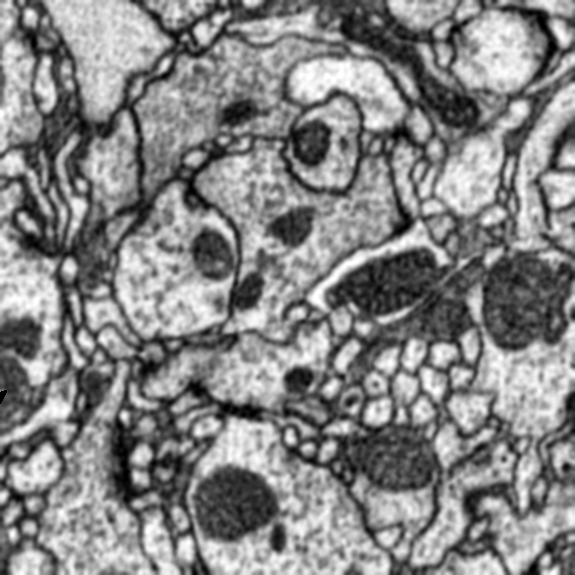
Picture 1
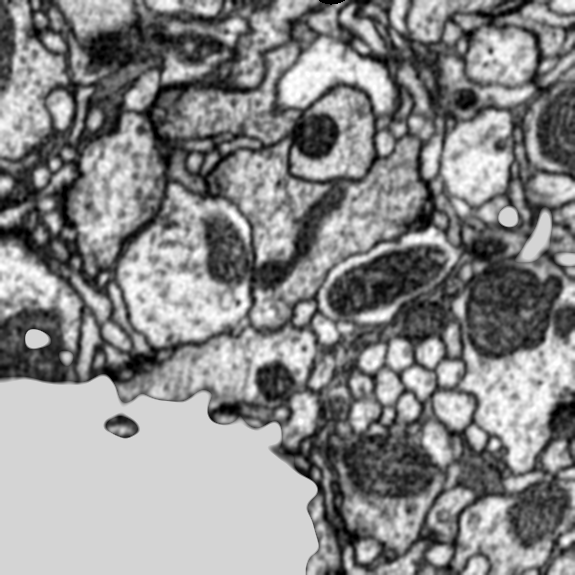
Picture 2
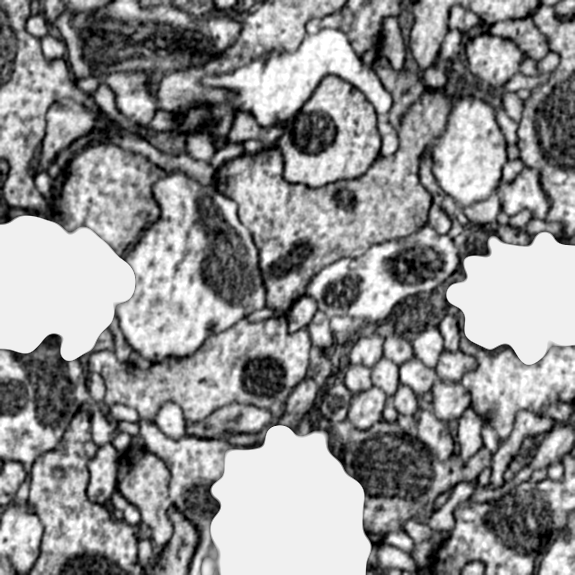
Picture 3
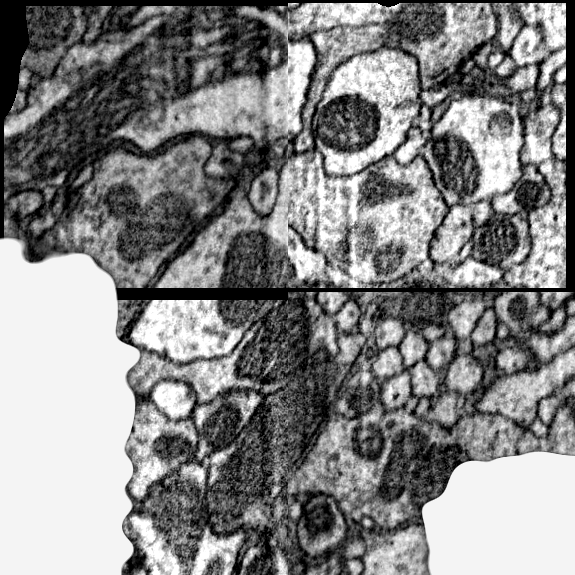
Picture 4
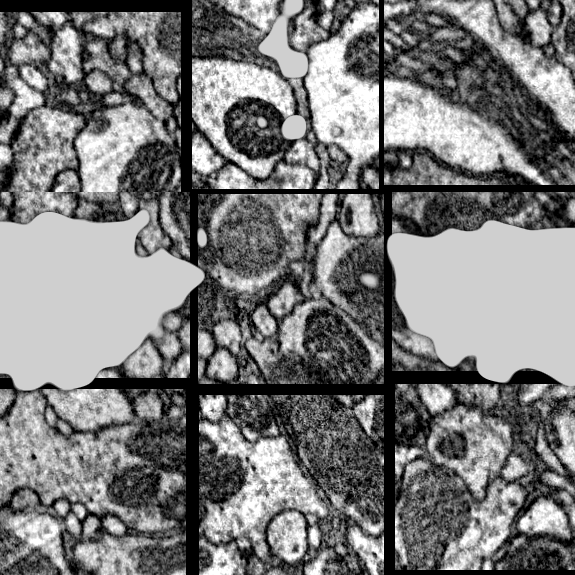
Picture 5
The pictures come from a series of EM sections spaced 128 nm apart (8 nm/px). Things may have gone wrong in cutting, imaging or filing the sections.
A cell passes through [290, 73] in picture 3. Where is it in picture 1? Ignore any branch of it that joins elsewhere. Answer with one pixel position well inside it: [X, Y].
[312, 83]

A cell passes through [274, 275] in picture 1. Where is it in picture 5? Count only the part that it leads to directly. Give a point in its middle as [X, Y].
[243, 233]

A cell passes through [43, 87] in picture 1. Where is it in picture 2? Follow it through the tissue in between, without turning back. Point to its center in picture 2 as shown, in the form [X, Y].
[61, 104]

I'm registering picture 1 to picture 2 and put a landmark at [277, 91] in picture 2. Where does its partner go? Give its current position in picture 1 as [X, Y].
[266, 95]

